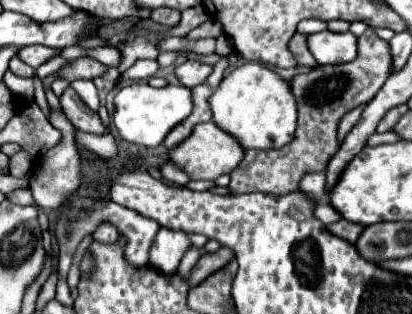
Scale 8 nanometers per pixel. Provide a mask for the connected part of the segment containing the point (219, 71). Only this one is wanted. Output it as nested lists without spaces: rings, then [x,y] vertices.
[[[232,52],[227,57],[221,59],[214,66],[213,72],[210,74],[210,78],[206,80],[206,84],[208,84],[208,86],[212,86],[212,88],[216,88],[216,86],[220,84],[220,80],[223,79],[223,74],[226,68],[238,60],[240,60],[240,55],[236,52]]]

